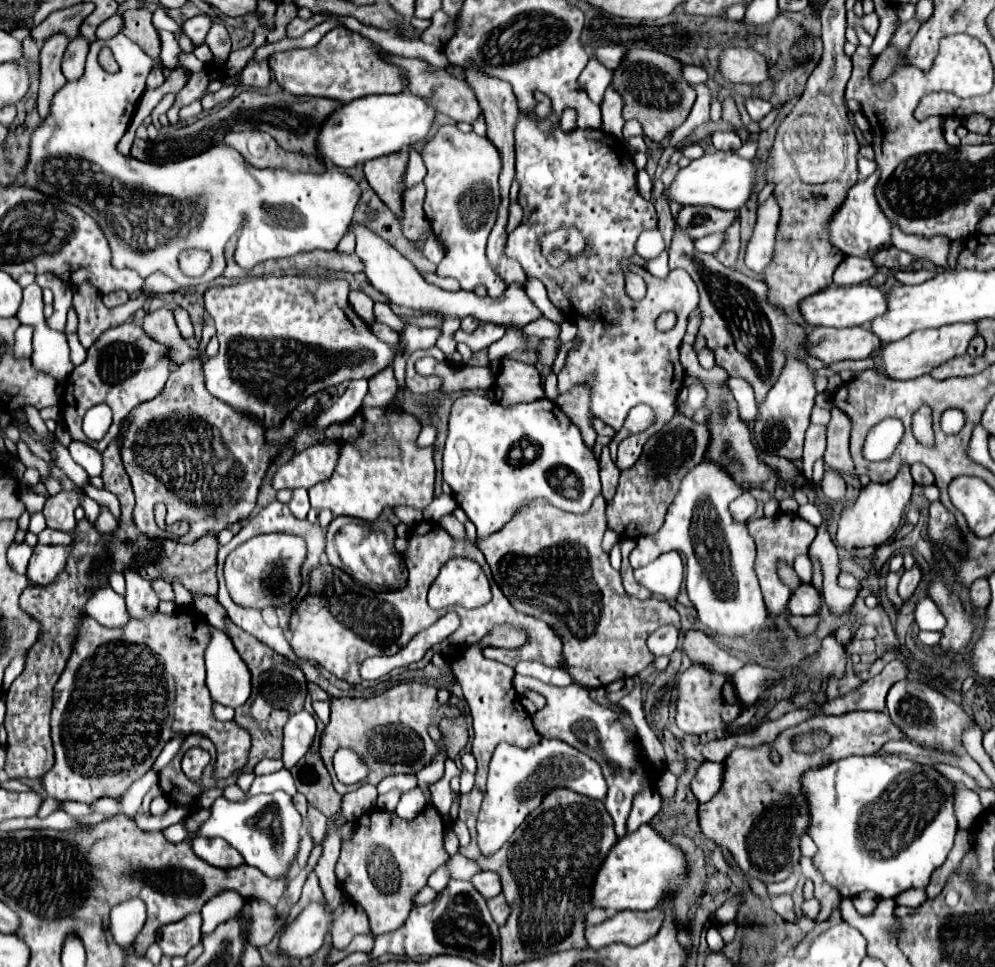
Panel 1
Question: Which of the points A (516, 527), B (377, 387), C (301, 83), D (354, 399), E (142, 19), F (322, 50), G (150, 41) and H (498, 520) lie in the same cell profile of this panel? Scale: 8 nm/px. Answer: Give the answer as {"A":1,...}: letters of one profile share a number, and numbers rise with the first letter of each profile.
{"A":1,"B":2,"C":3,"D":4,"E":5,"F":3,"G":5,"H":6}

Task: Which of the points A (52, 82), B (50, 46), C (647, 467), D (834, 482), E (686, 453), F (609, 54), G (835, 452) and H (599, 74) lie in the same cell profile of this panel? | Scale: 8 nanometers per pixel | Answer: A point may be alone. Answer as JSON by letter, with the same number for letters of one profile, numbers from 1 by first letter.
{"A":1,"B":1,"C":2,"D":3,"E":2,"F":4,"G":5,"H":6}

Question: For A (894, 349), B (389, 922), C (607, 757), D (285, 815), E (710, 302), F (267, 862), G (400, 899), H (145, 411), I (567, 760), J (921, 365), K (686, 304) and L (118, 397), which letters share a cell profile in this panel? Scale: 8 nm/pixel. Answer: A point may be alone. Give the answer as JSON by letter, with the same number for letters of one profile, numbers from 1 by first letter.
{"A":1,"B":2,"C":3,"D":4,"E":5,"F":4,"G":2,"H":6,"I":7,"J":1,"K":8,"L":9}

